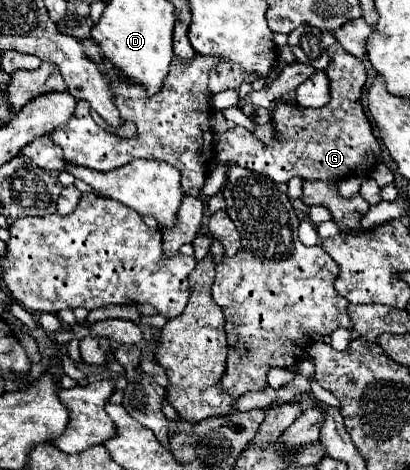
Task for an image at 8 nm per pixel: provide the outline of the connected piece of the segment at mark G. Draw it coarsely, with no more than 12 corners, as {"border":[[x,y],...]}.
{"border":[[339,43],[325,107],[275,105],[275,139],[233,127],[215,159],[275,183],[341,183],[379,163],[365,67]]}

